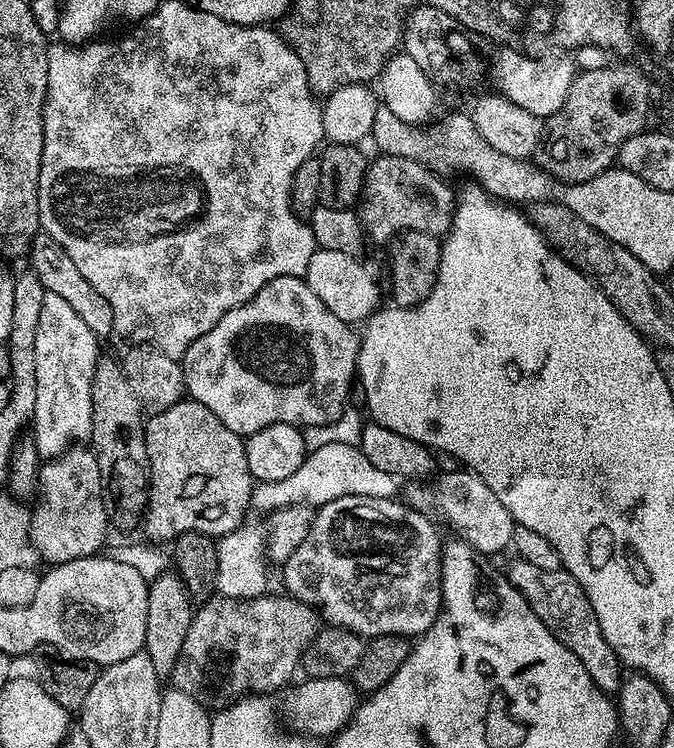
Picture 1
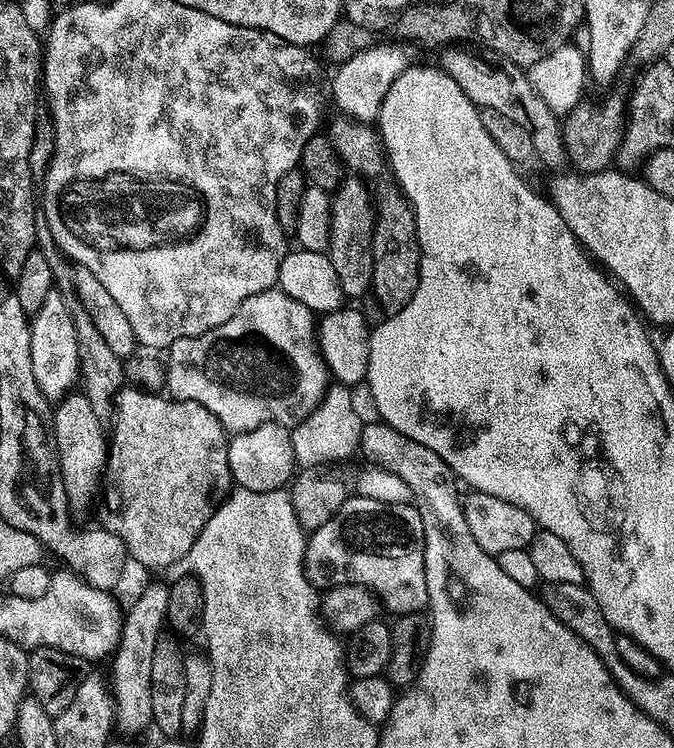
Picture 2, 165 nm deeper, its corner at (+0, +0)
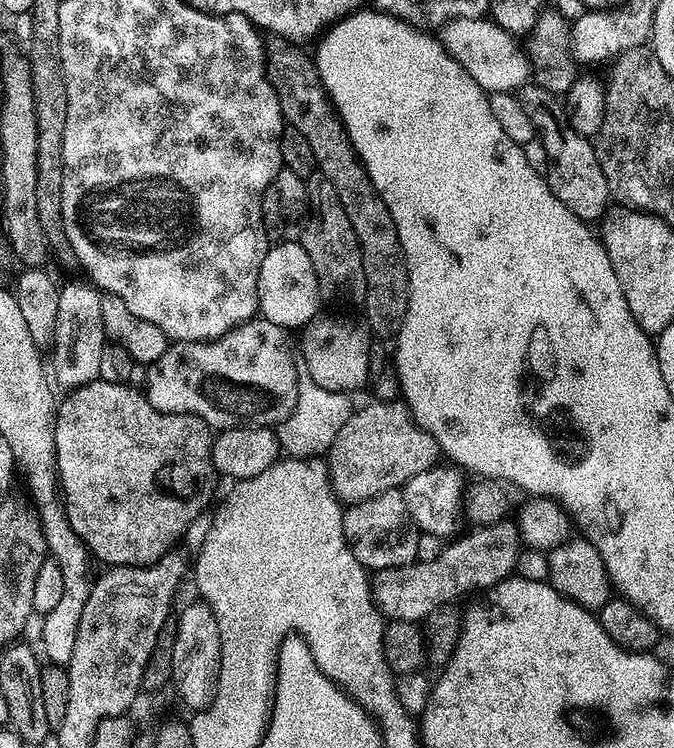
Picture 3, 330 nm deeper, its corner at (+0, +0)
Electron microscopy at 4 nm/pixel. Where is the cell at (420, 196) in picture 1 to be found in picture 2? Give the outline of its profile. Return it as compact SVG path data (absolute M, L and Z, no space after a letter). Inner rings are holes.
M352 174L345 177L335 191L332 198L331 236L327 255L332 266L340 268L340 284L364 284L369 291L373 278L373 254L369 250L369 236L375 221L375 213L371 210L371 195L364 187L365 181ZM336 260L340 260L340 264L336 264Z

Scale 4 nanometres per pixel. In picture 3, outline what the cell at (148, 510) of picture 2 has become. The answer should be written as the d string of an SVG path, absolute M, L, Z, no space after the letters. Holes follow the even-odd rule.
M97 378L84 384L81 388L71 389L65 400L59 401L56 409L56 429L54 430L54 446L56 447L56 475L62 493L62 499L68 507L68 521L78 534L78 538L86 545L89 553L96 556L104 566L127 566L143 568L145 564L158 562L167 552L173 551L181 543L184 532L200 512L209 507L212 495L216 492L218 473L212 461L213 429L202 418L190 414L174 414L158 412L150 406L147 395L139 387L132 387L127 382L115 384L112 380Z

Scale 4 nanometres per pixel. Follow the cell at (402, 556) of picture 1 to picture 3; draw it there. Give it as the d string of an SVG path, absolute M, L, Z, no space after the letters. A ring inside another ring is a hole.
M400 490L383 492L360 504L351 505L344 513L344 533L354 558L358 558L360 565L369 570L397 568L413 563L422 539L404 501L404 493Z

